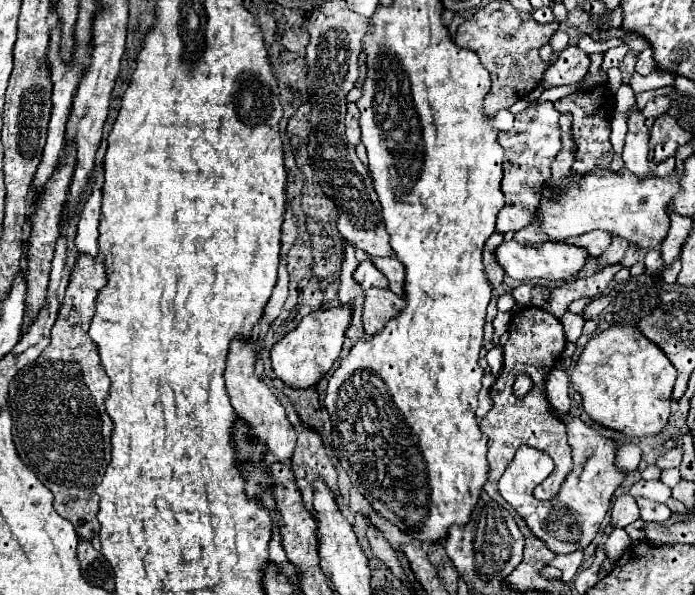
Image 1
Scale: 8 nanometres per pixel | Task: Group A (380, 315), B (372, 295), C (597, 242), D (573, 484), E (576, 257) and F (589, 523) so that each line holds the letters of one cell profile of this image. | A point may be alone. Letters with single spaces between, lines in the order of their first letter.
A B
C
D F
E

